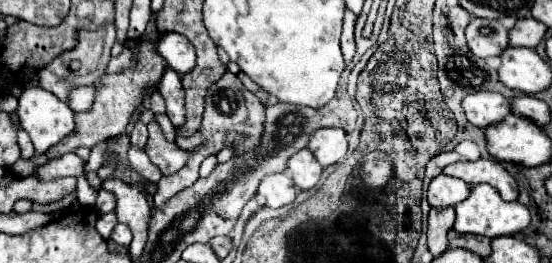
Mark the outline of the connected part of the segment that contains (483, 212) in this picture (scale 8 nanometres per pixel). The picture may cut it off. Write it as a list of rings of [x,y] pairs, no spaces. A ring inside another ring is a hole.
[[[479,183],[471,187],[471,193],[465,201],[455,205],[457,211],[457,219],[453,229],[457,233],[475,233],[475,235],[485,235],[485,237],[501,237],[501,235],[513,235],[523,231],[531,217],[529,217],[529,209],[517,201],[505,201],[501,199],[499,191],[495,191],[495,187],[487,185],[487,183]]]

